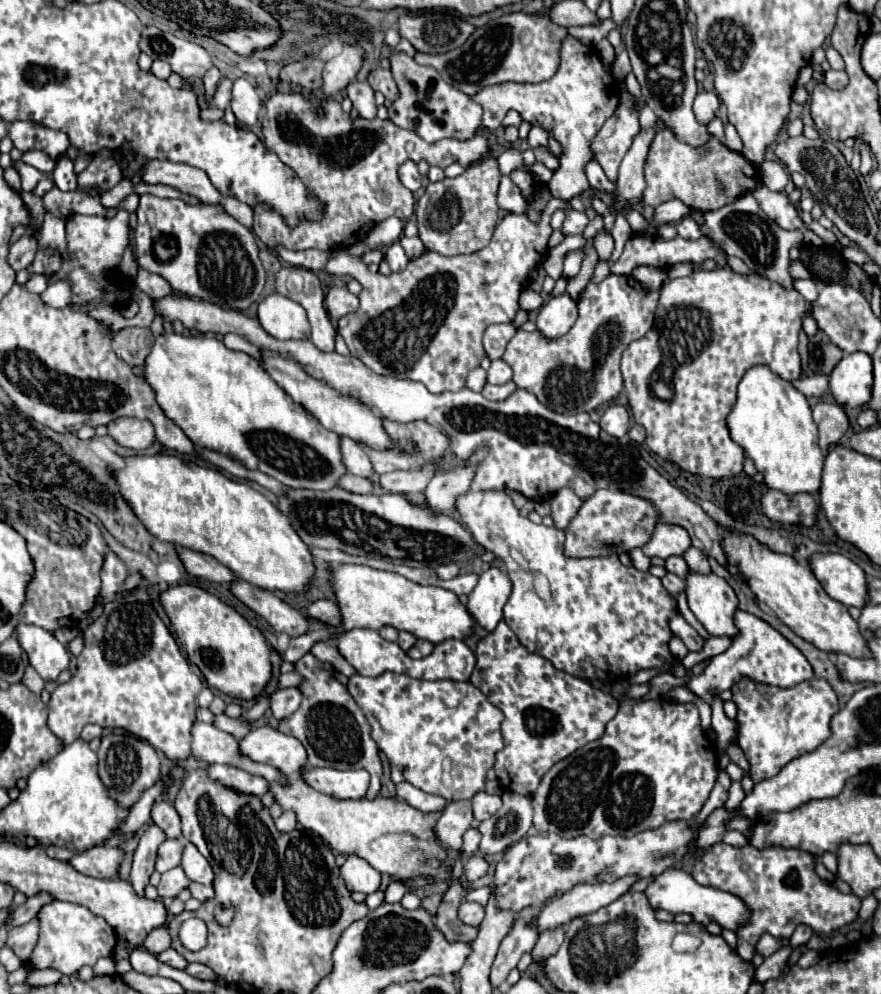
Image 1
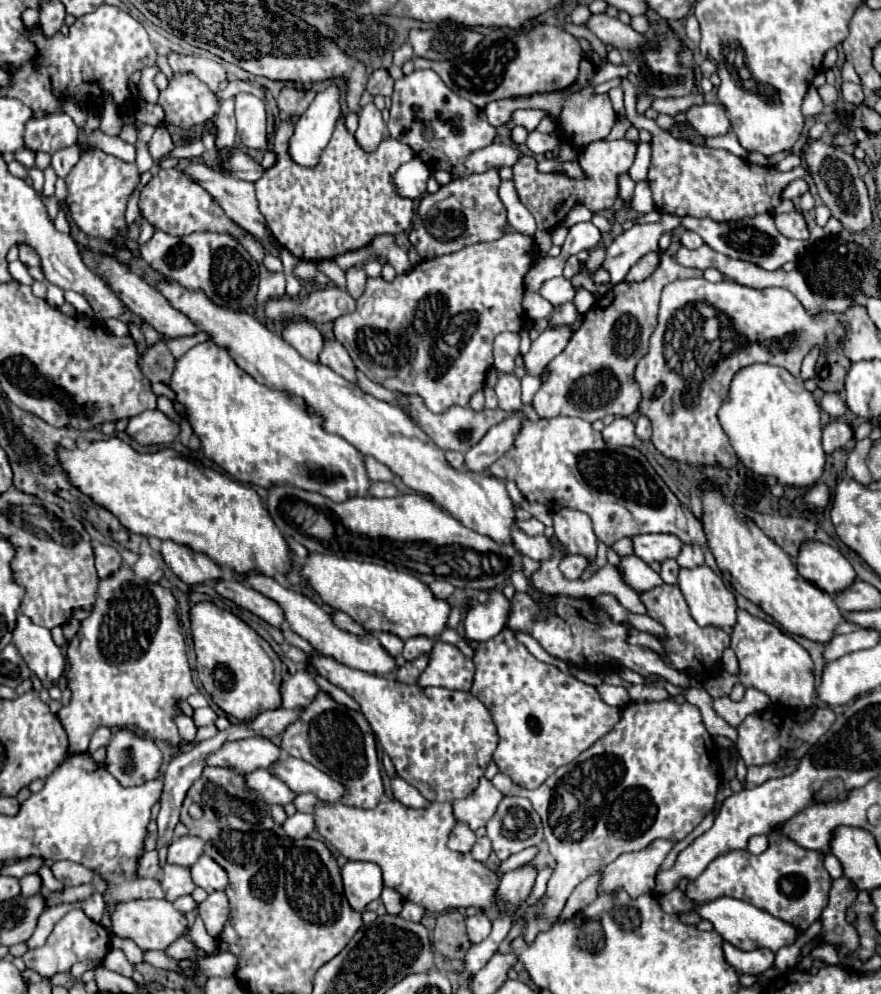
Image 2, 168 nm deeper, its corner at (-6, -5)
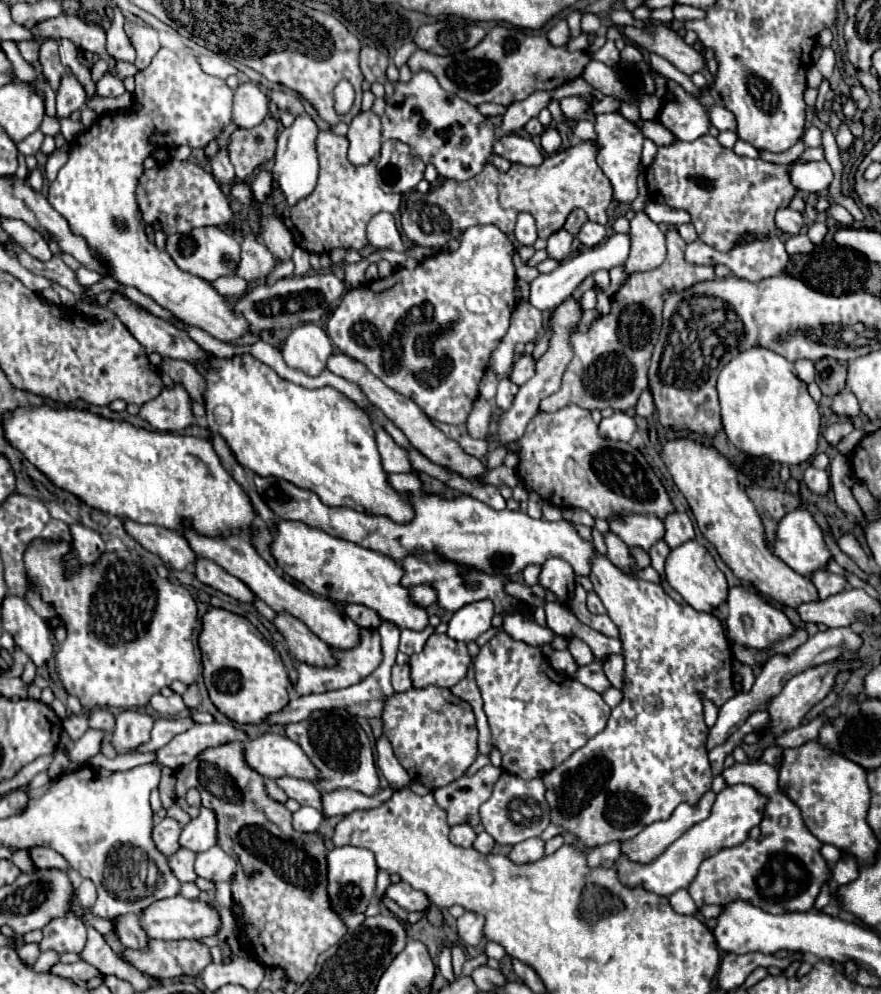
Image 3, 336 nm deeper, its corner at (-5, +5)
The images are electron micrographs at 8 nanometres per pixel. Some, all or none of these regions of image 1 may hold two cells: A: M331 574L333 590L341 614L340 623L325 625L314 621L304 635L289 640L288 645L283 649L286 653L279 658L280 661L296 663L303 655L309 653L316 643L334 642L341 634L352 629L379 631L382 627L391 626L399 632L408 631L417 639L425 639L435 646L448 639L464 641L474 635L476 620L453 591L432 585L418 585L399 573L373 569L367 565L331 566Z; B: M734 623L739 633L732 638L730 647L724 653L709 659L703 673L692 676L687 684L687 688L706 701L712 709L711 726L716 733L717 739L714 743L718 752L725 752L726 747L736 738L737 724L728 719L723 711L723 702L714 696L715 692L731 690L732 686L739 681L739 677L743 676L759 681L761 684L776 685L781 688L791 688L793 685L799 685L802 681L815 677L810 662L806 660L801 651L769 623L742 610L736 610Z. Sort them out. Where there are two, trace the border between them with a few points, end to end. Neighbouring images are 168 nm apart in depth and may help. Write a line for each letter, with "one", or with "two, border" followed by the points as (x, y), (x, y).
A: one
B: one

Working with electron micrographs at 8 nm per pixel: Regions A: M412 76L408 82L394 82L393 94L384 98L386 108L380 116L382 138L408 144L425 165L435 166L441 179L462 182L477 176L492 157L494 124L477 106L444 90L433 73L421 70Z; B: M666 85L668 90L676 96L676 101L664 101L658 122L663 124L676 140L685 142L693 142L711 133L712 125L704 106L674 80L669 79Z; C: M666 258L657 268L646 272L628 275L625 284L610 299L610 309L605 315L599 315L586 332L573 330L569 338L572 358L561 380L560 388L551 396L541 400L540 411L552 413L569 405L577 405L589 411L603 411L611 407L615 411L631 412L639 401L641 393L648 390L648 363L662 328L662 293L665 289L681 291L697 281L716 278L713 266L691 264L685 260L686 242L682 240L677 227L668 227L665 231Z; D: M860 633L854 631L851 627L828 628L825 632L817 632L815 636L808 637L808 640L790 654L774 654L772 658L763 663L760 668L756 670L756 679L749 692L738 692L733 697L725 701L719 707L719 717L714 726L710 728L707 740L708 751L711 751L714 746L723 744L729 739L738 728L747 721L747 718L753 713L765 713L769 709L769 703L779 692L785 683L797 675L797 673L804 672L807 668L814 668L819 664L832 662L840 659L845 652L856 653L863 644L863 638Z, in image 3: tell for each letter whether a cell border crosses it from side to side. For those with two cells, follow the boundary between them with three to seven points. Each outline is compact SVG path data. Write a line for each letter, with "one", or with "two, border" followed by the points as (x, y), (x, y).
A: one
B: one
C: one
D: one

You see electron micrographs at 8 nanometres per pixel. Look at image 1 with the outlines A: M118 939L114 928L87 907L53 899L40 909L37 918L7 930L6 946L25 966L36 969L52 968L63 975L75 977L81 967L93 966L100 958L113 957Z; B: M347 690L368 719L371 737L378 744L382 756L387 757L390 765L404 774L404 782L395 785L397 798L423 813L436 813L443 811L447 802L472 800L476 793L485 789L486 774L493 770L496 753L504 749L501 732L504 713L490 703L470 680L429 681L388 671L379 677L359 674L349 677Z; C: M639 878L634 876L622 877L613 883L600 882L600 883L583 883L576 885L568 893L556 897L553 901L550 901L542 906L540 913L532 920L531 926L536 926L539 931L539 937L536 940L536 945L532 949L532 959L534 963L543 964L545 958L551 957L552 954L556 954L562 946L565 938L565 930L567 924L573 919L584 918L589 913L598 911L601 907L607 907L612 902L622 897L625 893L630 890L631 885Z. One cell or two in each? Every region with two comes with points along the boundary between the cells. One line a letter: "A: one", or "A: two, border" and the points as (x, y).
A: two, border (37, 917), (38, 938), (28, 959), (29, 965)
B: two, border (405, 780), (427, 792), (439, 794), (447, 801)
C: two, border (565, 927), (561, 925), (556, 928), (545, 929), (539, 934)

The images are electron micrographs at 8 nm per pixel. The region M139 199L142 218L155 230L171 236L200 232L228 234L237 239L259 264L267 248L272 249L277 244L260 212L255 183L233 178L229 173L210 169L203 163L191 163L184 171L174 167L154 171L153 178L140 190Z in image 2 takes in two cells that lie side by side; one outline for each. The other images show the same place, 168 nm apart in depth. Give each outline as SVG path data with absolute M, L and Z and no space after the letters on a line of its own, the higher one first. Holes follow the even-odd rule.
M203 163L189 164L189 166L184 169L184 173L187 174L187 177L193 178L195 182L198 182L207 192L210 192L211 196L218 201L218 205L221 206L222 210L224 210L227 216L229 216L237 226L244 228L245 231L252 234L252 236L261 241L266 248L274 248L277 240L270 232L266 219L260 212L255 193L255 183L233 178L229 173L225 173L222 170L217 171L210 169L208 166L204 166Z
M172 167L168 170L154 171L153 178L140 190L139 199L140 215L155 230L179 237L200 232L228 234L241 243L255 262L262 263L267 250L266 246L244 228L237 226L218 205L218 201L211 196L210 192L202 188L193 178L187 177L187 174L180 168Z

